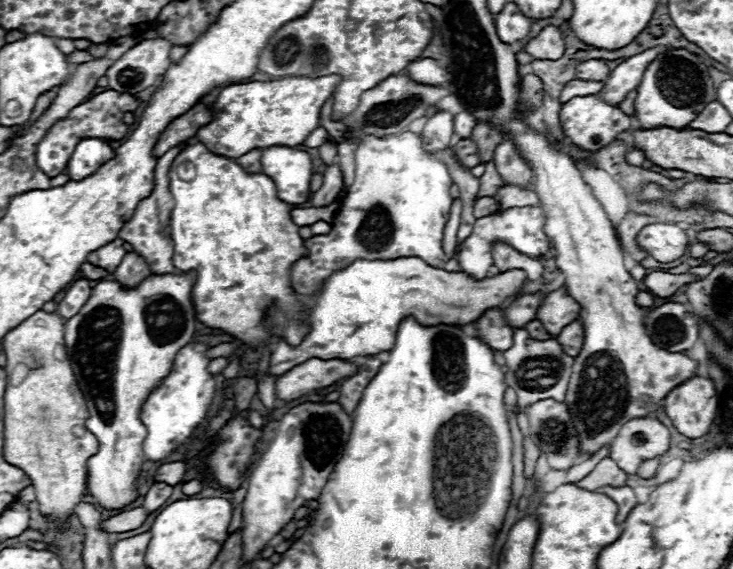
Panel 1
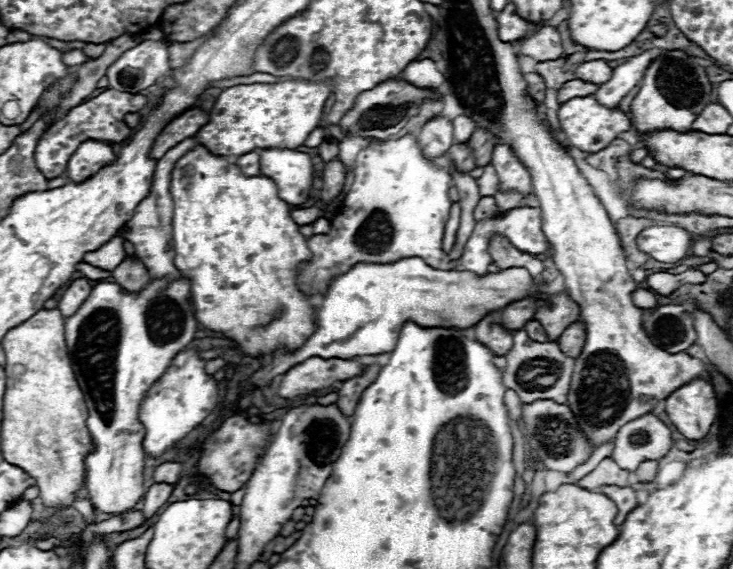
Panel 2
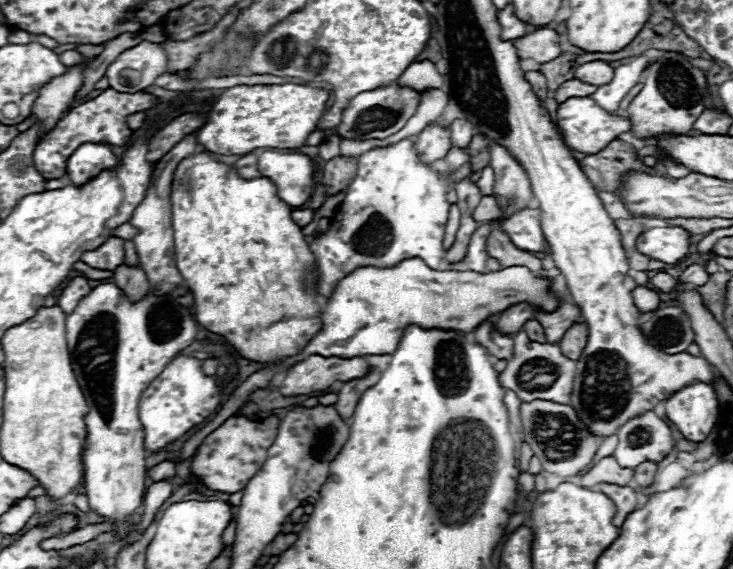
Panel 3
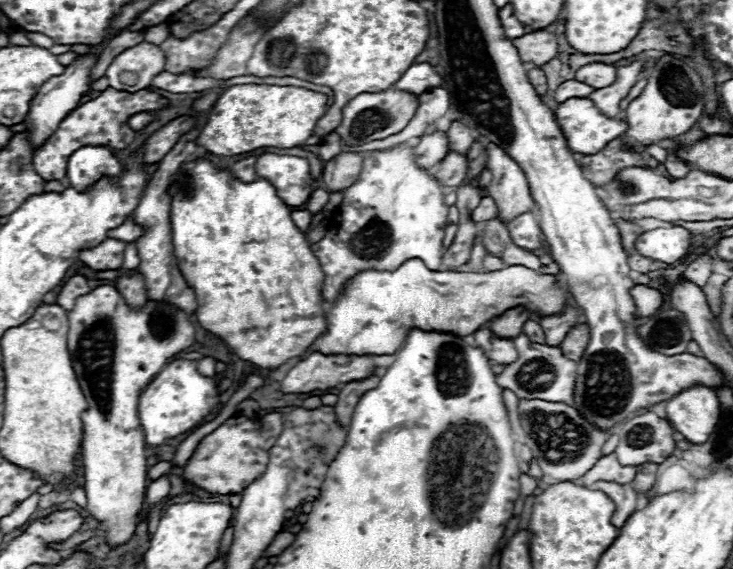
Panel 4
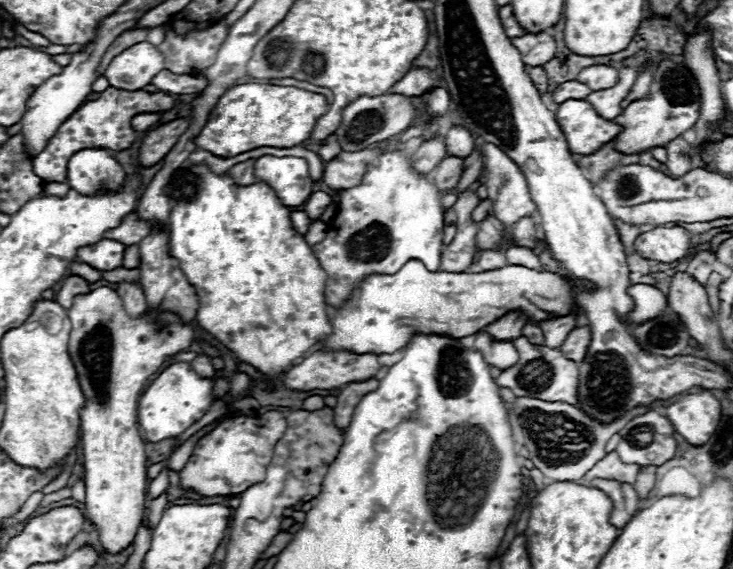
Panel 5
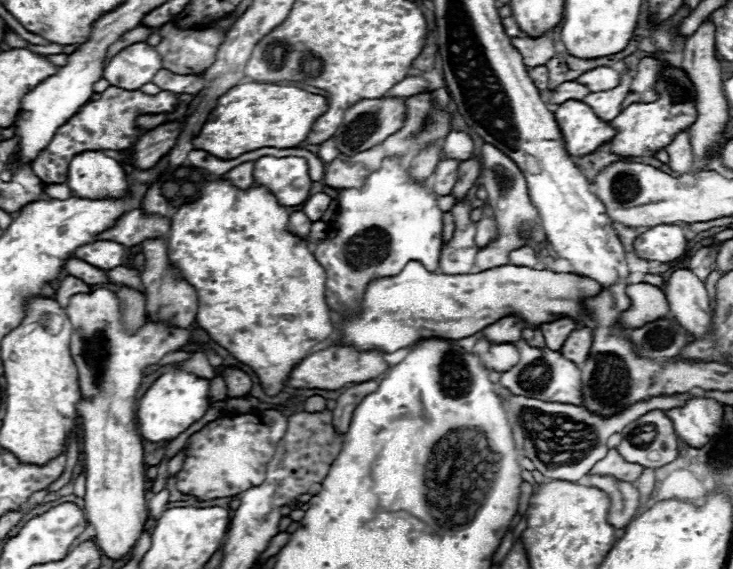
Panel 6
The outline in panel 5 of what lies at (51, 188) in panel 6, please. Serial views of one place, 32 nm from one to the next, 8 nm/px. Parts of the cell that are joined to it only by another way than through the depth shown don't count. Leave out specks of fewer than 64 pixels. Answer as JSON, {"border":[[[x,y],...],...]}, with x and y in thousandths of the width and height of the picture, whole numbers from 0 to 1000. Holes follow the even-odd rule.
{"border":[[[91,318],[79,322],[79,320],[70,320],[63,322],[60,327],[59,337],[64,343],[76,343],[79,346],[87,346],[95,329],[93,327]]]}

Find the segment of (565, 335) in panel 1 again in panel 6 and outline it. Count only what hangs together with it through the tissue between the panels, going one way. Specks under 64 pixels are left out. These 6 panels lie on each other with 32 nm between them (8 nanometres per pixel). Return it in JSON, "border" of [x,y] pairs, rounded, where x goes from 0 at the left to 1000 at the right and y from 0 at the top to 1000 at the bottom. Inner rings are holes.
{"border":[[[802,573],[789,576],[789,580],[783,580],[772,594],[772,601],[769,601],[769,608],[767,608],[764,619],[767,619],[769,629],[780,633],[783,640],[794,640],[802,629],[802,619],[808,612],[808,598],[810,598],[808,576],[802,576]]]}

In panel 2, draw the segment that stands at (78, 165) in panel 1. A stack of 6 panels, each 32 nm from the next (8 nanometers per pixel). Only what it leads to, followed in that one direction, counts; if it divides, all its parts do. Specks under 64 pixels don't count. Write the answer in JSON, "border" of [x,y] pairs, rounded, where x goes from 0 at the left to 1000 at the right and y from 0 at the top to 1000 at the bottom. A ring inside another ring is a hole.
{"border":[[[112,250],[104,267],[93,281],[90,306],[98,320],[115,320],[123,309],[128,309],[136,295],[153,288],[158,281],[158,271],[150,253],[145,250]]]}

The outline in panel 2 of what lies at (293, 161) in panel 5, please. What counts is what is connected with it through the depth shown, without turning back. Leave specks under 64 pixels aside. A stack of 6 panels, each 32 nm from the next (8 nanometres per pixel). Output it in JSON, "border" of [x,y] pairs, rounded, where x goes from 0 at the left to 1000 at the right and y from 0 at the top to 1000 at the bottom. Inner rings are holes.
{"border":[[[368,260],[355,267],[355,302],[379,327],[379,344],[409,362],[426,344],[426,281],[420,271],[396,260]]]}

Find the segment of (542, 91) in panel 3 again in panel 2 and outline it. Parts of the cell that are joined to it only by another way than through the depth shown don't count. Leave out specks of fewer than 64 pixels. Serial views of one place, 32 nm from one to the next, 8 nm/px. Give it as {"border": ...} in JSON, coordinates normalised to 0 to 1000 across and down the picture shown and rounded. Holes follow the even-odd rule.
{"border":[[[723,127],[723,130],[715,130],[715,141],[720,144],[720,162],[729,172],[729,179],[739,183],[742,179],[742,162],[745,162],[742,137],[737,130],[731,130],[731,127]]]}

